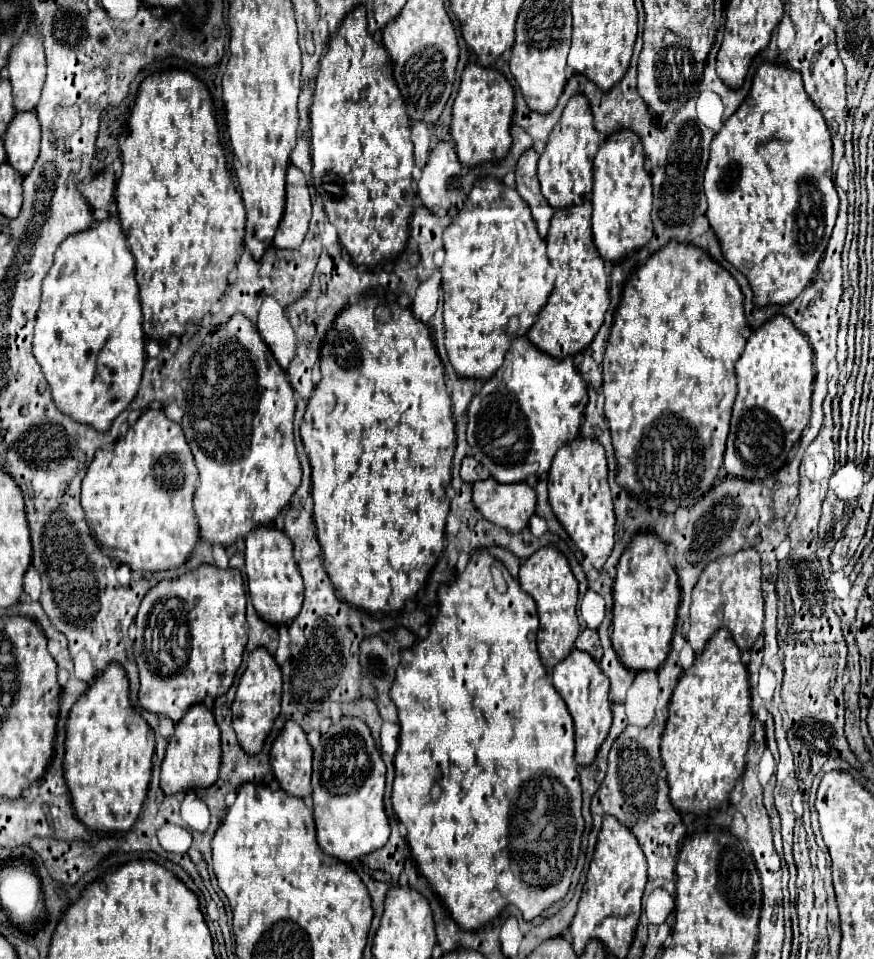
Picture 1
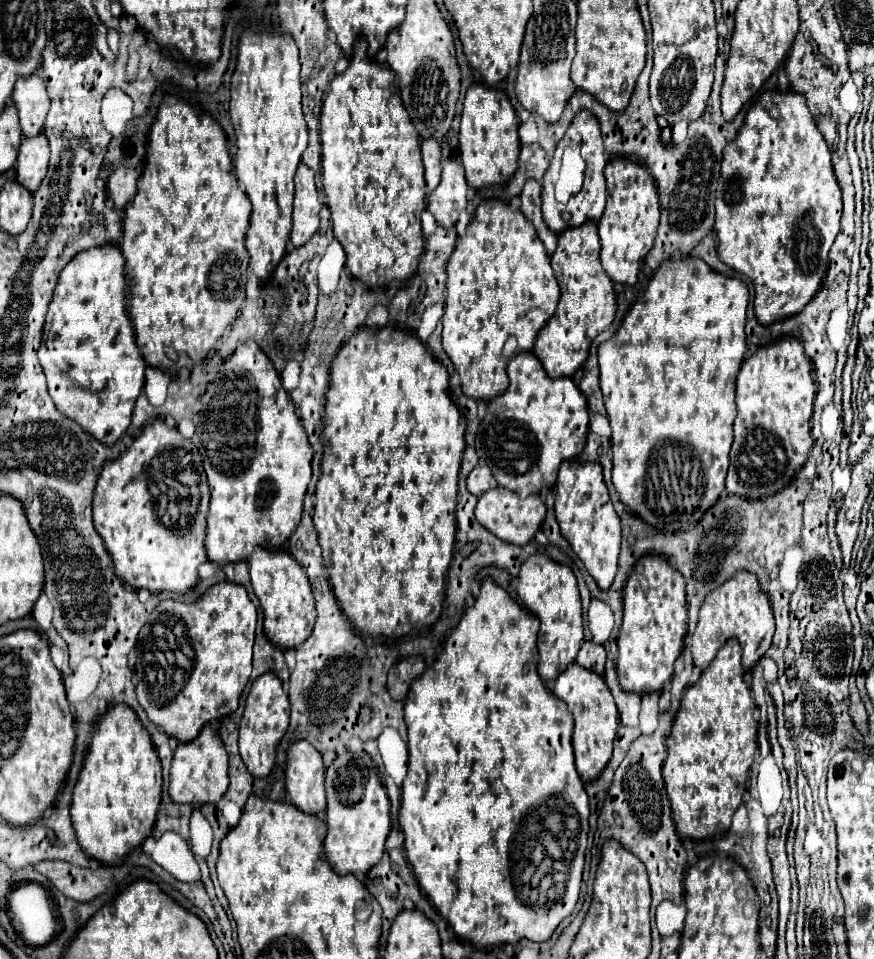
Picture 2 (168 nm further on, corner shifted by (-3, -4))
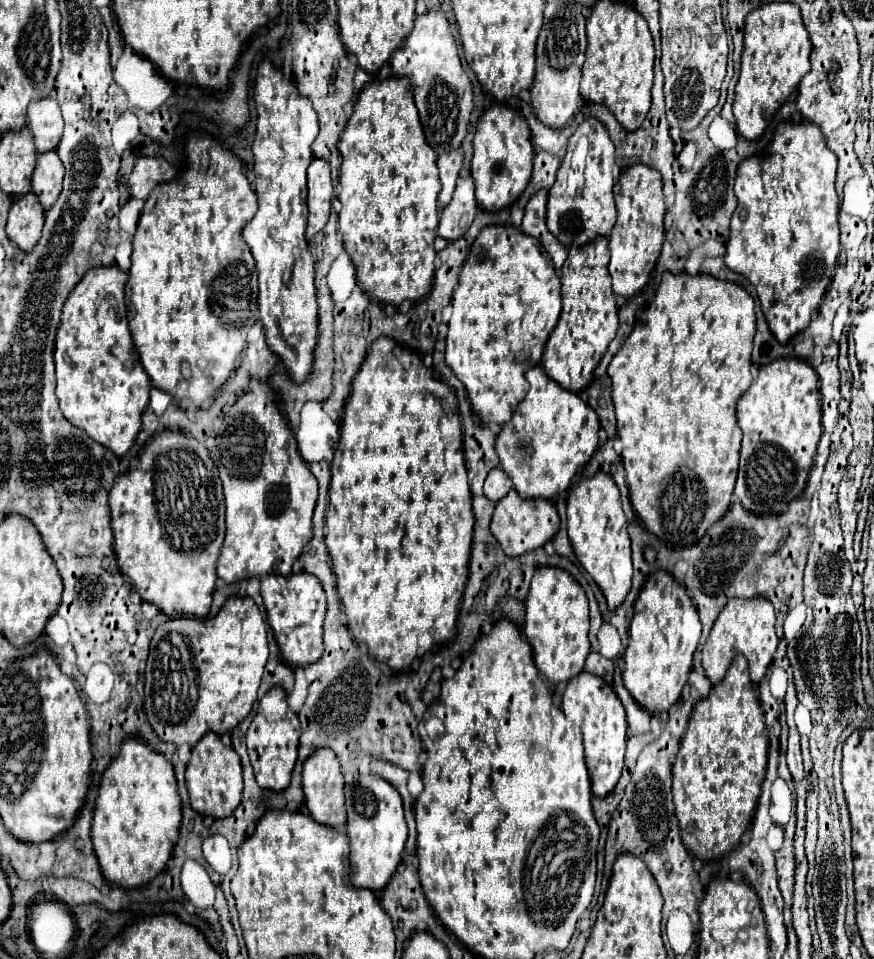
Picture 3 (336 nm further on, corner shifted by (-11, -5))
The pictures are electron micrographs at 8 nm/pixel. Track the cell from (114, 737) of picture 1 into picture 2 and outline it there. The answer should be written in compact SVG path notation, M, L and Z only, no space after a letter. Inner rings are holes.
M126 704L108 706L106 712L102 712L98 720L92 724L90 746L72 798L72 824L78 830L78 842L82 844L82 850L104 864L120 864L130 850L138 848L142 840L150 836L160 806L160 794L162 794L162 766L158 754L154 752L154 744L148 730L142 726L142 722L138 720L136 712L130 706Z

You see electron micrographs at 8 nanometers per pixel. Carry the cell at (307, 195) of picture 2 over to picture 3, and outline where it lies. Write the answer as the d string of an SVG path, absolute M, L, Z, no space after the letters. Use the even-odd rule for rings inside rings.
M314 159L308 167L308 227L306 237L312 239L318 231L324 229L330 215L330 199L332 199L332 177L330 165L324 159Z

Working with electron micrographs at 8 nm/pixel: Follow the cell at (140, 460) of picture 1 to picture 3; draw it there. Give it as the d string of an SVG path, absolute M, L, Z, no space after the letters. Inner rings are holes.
M162 431L158 433L144 449L144 453L140 455L140 463L136 469L132 469L130 473L124 473L122 477L118 477L118 481L114 483L114 489L110 491L110 509L112 509L112 529L114 529L114 551L116 551L116 559L118 559L118 567L120 571L130 579L132 587L140 593L142 601L148 601L152 605L156 605L164 615L196 615L196 617L204 617L210 611L210 603L212 603L212 593L214 593L214 585L216 585L216 563L218 563L218 555L224 543L224 493L222 493L222 481L218 477L218 469L214 467L214 461L210 457L210 453L206 451L206 447L202 447L196 439L186 437L184 433L178 431Z

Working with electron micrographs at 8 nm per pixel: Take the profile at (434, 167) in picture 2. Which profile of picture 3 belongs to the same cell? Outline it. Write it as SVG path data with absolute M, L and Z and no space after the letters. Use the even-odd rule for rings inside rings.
M462 151L438 155L438 169L440 169L440 181L442 181L442 191L440 191L438 201L440 201L442 207L446 207L452 199L452 193L456 189L456 181L460 177Z

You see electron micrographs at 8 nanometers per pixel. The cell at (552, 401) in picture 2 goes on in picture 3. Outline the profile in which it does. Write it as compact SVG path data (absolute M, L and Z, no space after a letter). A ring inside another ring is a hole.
M542 365L532 367L526 373L526 379L530 389L524 401L516 407L508 429L498 435L496 451L502 469L512 479L520 497L552 499L568 489L572 477L598 449L600 425L594 409L576 393L570 393L556 381L548 379Z

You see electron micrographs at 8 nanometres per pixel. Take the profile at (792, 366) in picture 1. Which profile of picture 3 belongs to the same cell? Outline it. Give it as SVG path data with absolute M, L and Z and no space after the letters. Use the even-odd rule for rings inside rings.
M782 357L764 367L760 367L758 379L738 401L738 427L742 429L742 451L740 451L740 471L736 481L736 497L742 507L754 515L780 515L786 511L788 503L798 499L806 487L814 457L816 445L822 435L820 423L820 393L818 393L818 375L814 369L800 357Z

